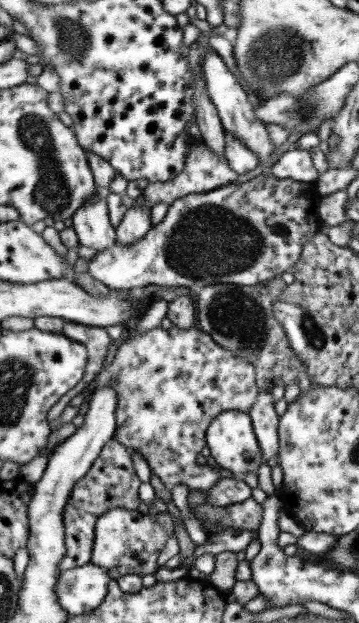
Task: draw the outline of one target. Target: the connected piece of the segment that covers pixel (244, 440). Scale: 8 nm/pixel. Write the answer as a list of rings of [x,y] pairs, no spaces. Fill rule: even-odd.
[[[227,410],[215,416],[205,432],[205,442],[211,450],[211,456],[218,463],[218,468],[229,470],[236,480],[244,480],[248,473],[257,474],[258,466],[265,462],[247,412]]]

